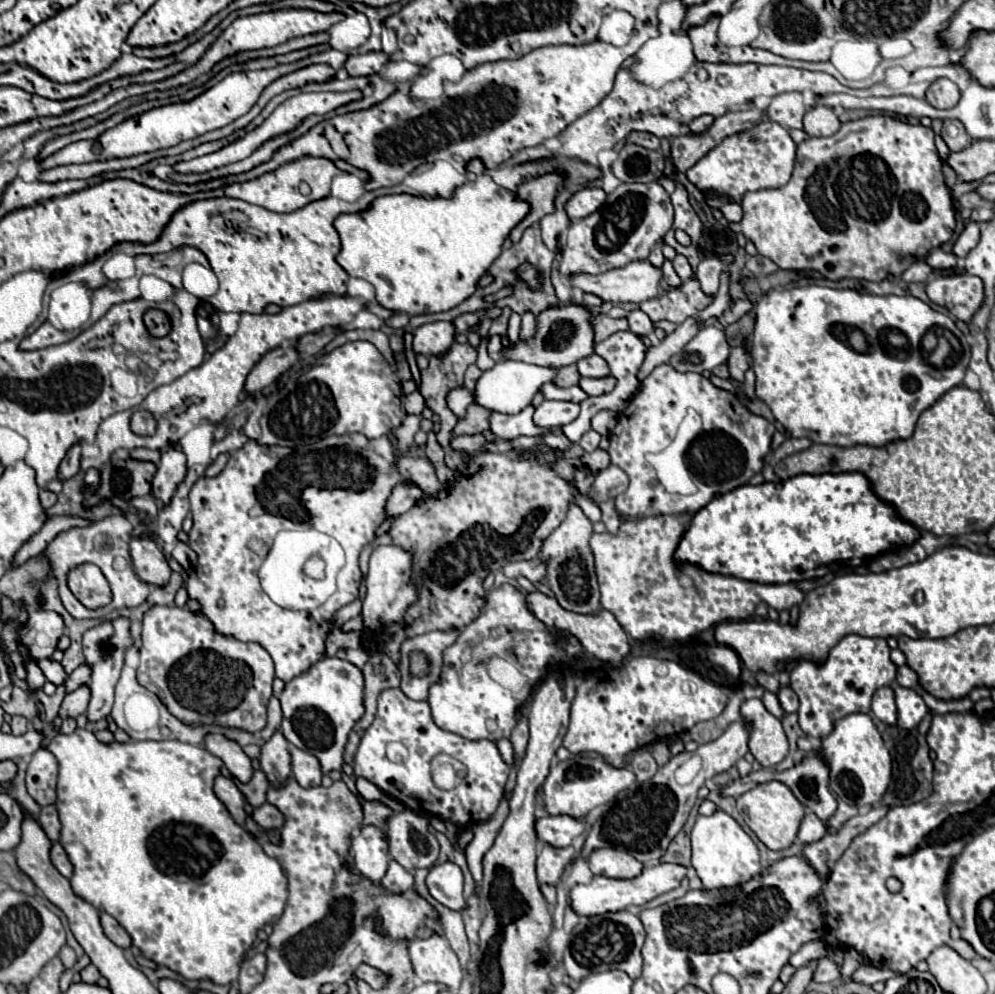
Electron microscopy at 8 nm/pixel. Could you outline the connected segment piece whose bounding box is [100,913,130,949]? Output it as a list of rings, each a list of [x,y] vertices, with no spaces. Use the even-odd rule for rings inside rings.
[[[100,913],[100,921],[102,921],[104,933],[106,933],[106,937],[108,937],[110,941],[114,941],[114,943],[116,943],[118,947],[122,947],[122,949],[128,949],[128,947],[130,947],[130,937],[128,937],[128,933],[120,927],[120,923],[118,923],[112,915]]]

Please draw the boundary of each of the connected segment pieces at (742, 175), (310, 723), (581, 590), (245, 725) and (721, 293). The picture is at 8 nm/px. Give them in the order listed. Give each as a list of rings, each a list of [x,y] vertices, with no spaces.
[[[762,119],[752,131],[730,135],[720,145],[710,149],[694,167],[686,171],[686,177],[700,191],[714,191],[718,195],[724,193],[728,199],[738,203],[746,191],[784,187],[792,177],[794,159],[796,143],[792,141],[788,129],[770,119]]]
[[[328,657],[326,661],[318,661],[310,673],[302,673],[302,677],[294,677],[286,683],[282,695],[282,735],[302,751],[312,753],[320,765],[322,773],[330,773],[334,769],[342,769],[344,745],[348,741],[348,733],[354,723],[364,715],[364,673],[356,665]]]
[[[572,505],[566,519],[562,525],[552,531],[552,535],[544,541],[540,559],[546,565],[546,585],[554,593],[554,599],[572,613],[582,613],[582,615],[594,615],[602,605],[600,605],[600,587],[598,587],[598,577],[596,577],[596,567],[594,567],[594,553],[590,549],[590,537],[592,537],[592,523],[588,517],[582,513],[578,505]]]
[[[154,605],[144,613],[142,623],[142,647],[138,681],[152,693],[156,693],[162,703],[186,723],[218,723],[224,727],[240,727],[250,733],[260,731],[266,725],[266,707],[272,697],[274,663],[268,651],[258,643],[242,643],[232,637],[214,633],[214,627],[204,615],[192,613],[190,609]]]
[[[725,270],[720,275],[720,287],[715,294],[714,301],[704,310],[697,313],[695,319],[699,322],[706,321],[711,317],[719,317],[729,308],[729,276],[730,273]]]

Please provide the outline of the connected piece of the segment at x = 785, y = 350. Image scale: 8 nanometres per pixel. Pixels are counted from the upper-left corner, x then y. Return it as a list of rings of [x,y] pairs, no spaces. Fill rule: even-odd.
[[[806,285],[806,287],[792,287],[784,289],[778,287],[774,291],[768,291],[764,297],[756,303],[756,329],[752,339],[752,361],[754,361],[754,373],[756,373],[756,395],[770,407],[774,417],[790,431],[792,437],[810,437],[812,443],[828,443],[838,447],[852,447],[852,445],[874,445],[882,447],[894,439],[906,439],[914,433],[916,421],[924,409],[934,405],[948,389],[962,383],[968,363],[970,363],[970,345],[966,341],[966,335],[956,327],[956,321],[950,315],[944,315],[940,311],[934,311],[928,303],[912,297],[912,295],[872,295],[872,293],[858,293],[850,289],[830,289],[830,287],[818,287],[818,285]],[[930,329],[950,329],[958,337],[958,347],[950,351],[950,357],[946,359],[944,367],[930,365],[922,355],[922,337]]]

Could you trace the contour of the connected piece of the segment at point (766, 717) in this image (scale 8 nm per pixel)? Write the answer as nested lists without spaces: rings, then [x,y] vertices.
[[[748,699],[742,705],[742,717],[750,721],[750,753],[764,769],[772,769],[788,755],[788,739],[780,719],[770,715],[760,699]]]

